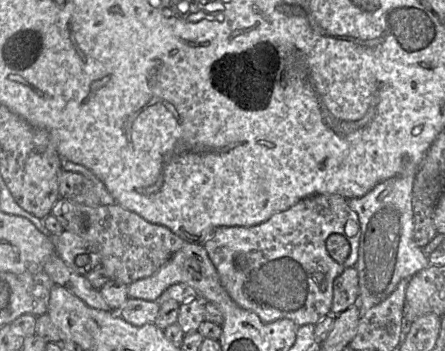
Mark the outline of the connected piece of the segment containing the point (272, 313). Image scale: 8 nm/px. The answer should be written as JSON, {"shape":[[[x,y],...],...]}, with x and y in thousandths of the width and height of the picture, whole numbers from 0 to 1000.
{"shape":[[[708,553],[692,558],[640,601],[616,610],[600,630],[569,644],[510,644],[481,655],[456,692],[474,744],[479,746],[499,815],[515,843],[542,877],[571,889],[593,920],[627,909],[652,909],[667,929],[688,923],[710,926],[726,903],[744,892],[751,798],[784,761],[796,761],[804,744],[809,681],[809,638],[804,613],[793,601],[778,564],[755,553]]]}

